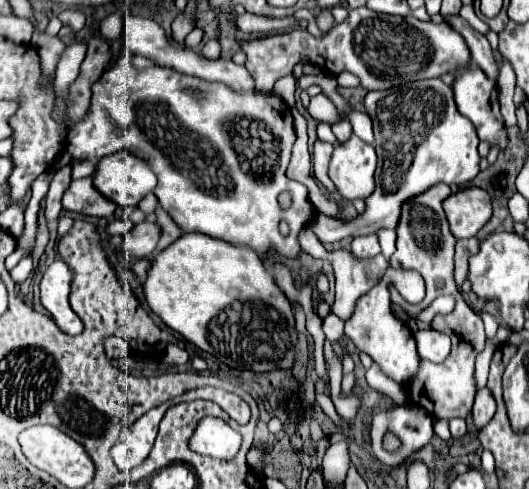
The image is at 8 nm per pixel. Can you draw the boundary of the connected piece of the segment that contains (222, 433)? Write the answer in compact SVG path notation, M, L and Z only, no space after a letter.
M212 415L200 419L189 441L192 451L216 459L226 459L226 461L236 457L240 445L242 445L242 435L234 431L224 419Z

